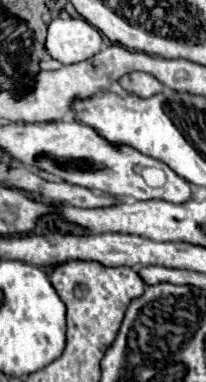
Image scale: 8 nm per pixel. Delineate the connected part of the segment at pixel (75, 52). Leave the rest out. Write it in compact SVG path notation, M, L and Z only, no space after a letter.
M55 18L47 30L47 52L61 64L75 64L95 56L103 48L103 38L83 18Z

